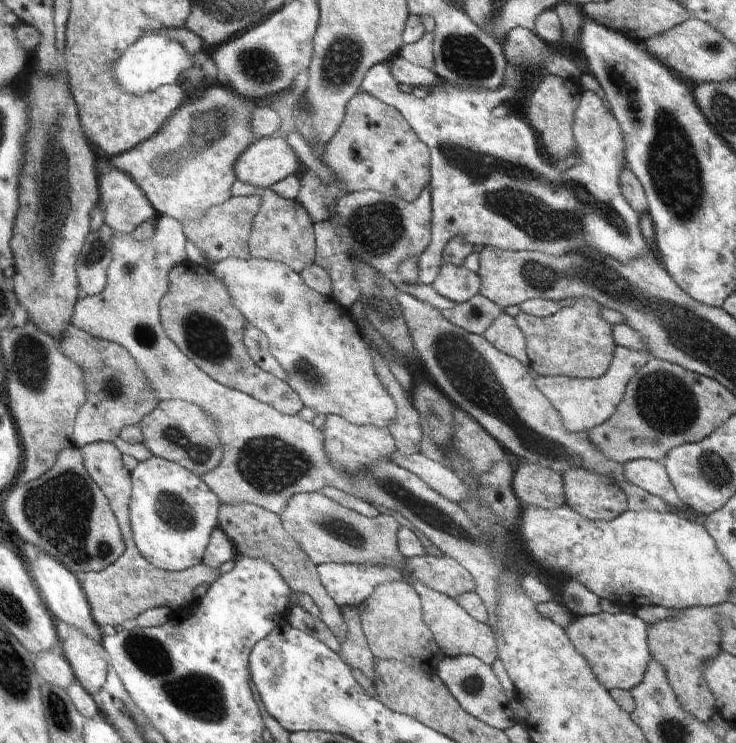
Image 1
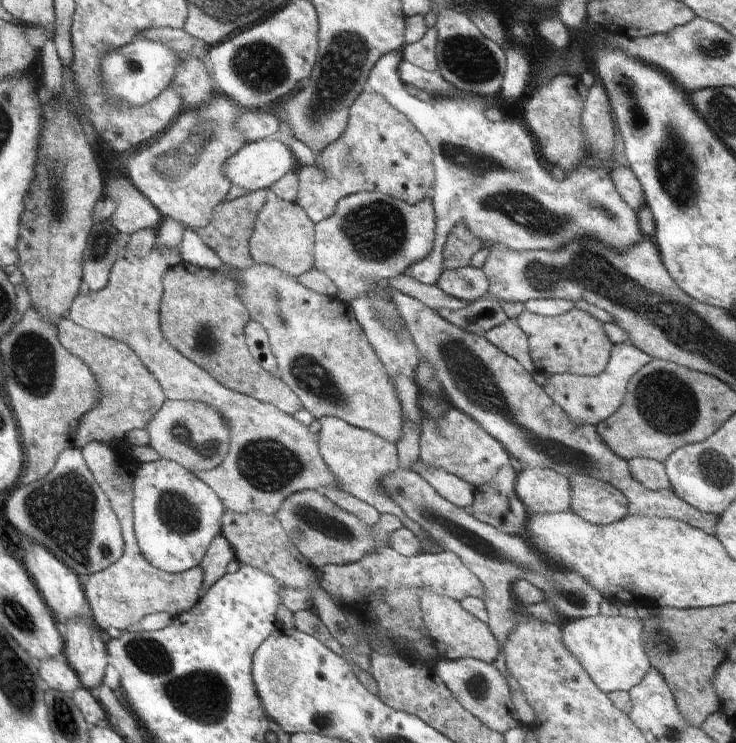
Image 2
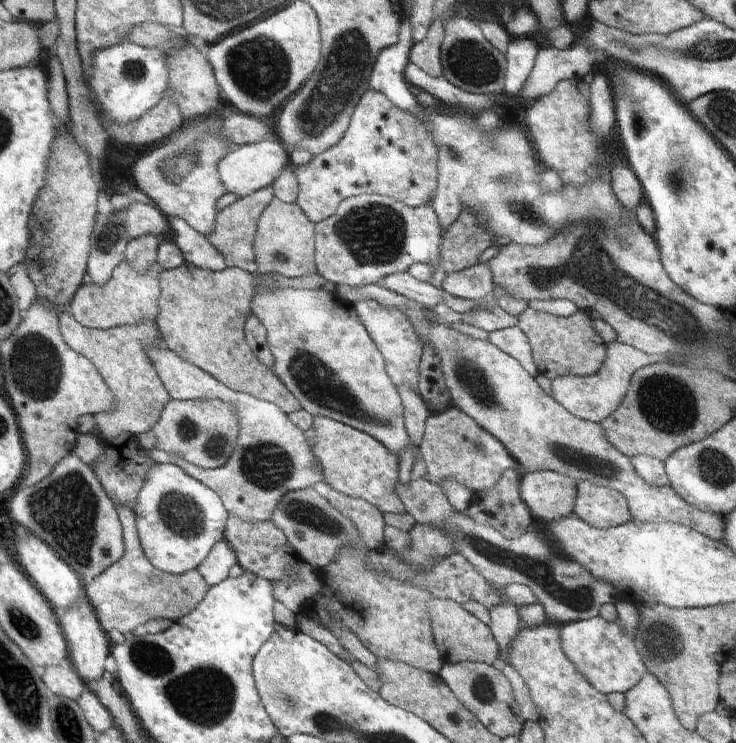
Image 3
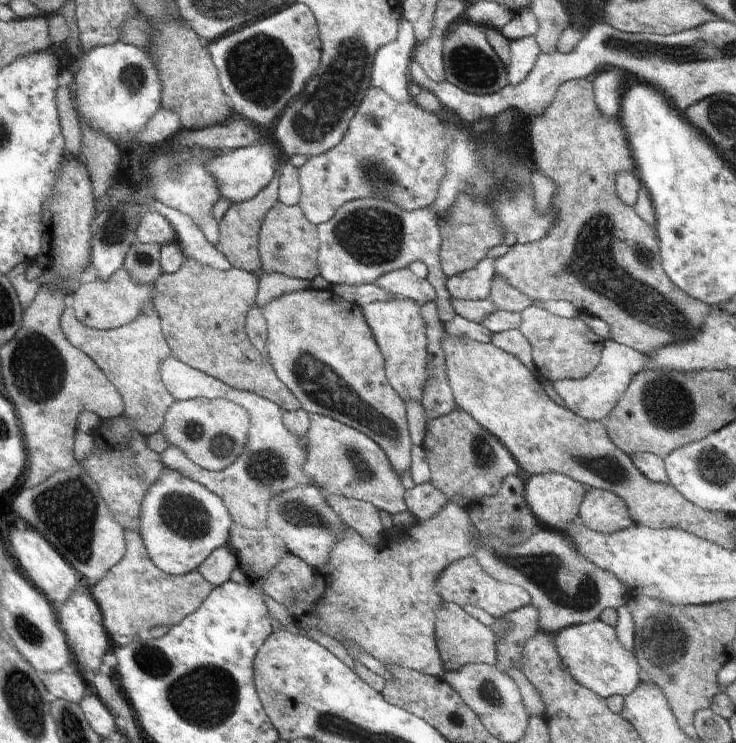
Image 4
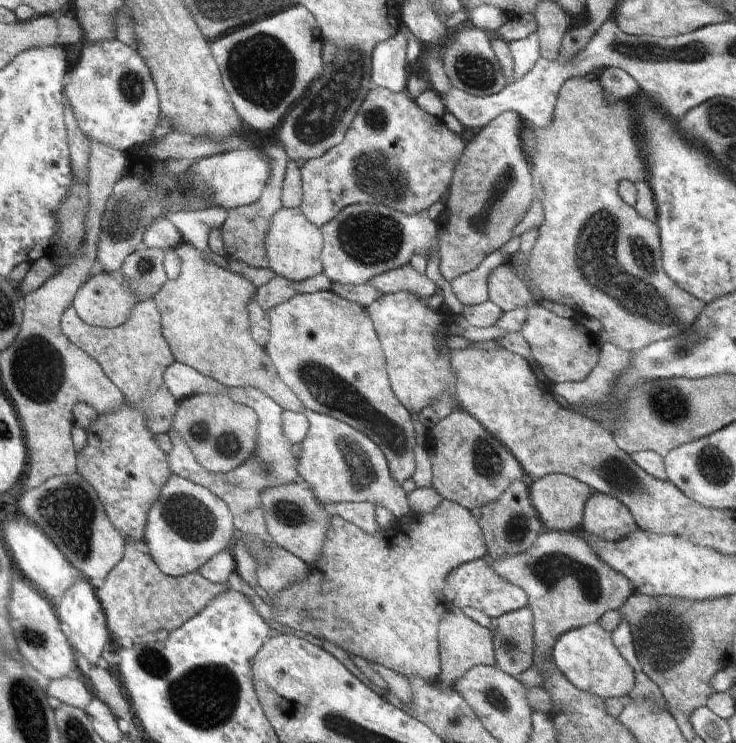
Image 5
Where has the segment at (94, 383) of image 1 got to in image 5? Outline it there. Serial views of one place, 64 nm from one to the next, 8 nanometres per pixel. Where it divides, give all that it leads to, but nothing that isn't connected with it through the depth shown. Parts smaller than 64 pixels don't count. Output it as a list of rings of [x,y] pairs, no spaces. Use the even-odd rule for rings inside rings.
[[[153,299],[136,304],[128,320],[114,328],[96,328],[85,324],[70,306],[62,314],[61,330],[71,344],[86,352],[102,368],[104,375],[118,388],[126,402],[134,404],[134,408],[144,414],[146,428],[152,434],[171,434],[178,401],[166,388],[163,375],[164,370],[175,361],[162,336],[161,314]]]

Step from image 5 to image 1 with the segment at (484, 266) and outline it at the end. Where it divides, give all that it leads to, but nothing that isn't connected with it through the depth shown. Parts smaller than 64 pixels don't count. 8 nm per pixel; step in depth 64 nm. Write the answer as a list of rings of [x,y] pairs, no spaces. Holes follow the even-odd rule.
[[[443,263],[437,279],[430,286],[455,303],[463,303],[480,294],[483,284],[481,283],[481,276],[477,272],[471,271],[464,266],[457,267]]]

